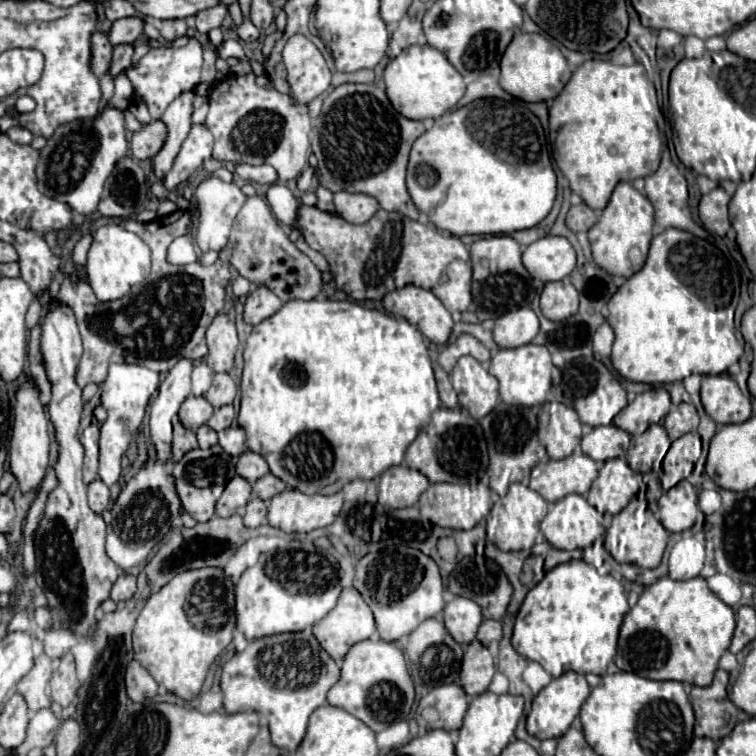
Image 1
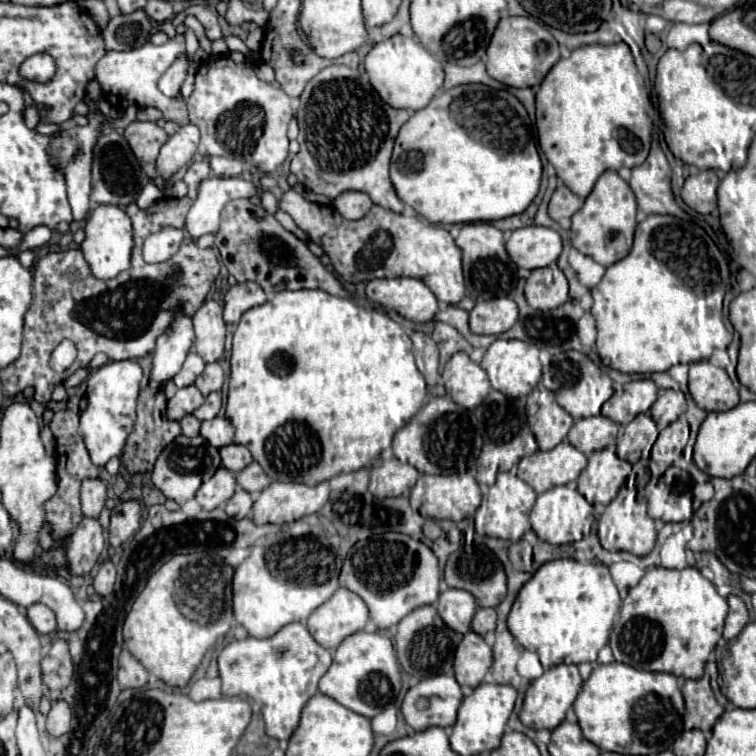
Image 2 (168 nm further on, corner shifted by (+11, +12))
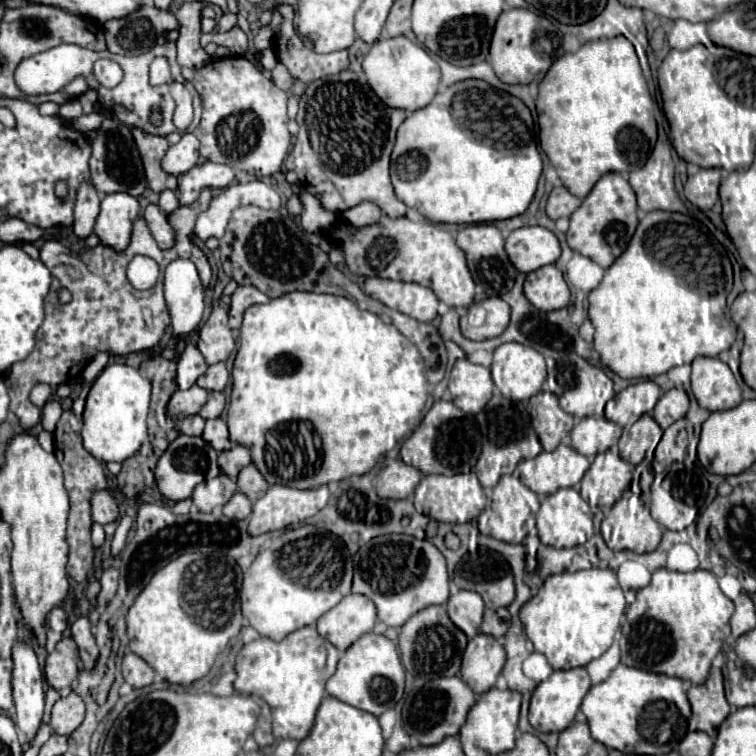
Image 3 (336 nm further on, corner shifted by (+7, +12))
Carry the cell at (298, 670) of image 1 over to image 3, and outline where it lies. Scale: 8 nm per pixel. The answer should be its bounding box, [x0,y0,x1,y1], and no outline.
[234,626,338,740]

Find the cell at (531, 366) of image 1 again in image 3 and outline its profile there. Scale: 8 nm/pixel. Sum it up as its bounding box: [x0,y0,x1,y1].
[492,342,546,400]

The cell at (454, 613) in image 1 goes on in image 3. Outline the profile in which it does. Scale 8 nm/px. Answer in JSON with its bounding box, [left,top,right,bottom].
[448,590,484,638]

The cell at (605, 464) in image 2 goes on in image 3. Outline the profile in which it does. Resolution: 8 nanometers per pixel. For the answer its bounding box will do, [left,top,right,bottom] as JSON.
[580,452,632,506]

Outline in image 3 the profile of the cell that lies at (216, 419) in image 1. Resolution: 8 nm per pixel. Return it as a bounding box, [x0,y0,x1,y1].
[200,392,224,418]

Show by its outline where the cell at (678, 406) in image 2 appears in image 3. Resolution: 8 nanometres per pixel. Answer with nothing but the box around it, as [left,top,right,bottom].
[652,388,690,430]

